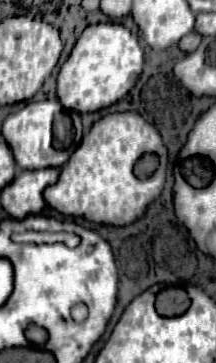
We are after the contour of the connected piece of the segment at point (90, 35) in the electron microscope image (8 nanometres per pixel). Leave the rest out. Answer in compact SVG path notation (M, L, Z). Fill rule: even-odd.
M98 23L88 25L78 37L72 53L58 73L58 99L66 109L92 113L120 101L138 81L144 65L144 51L138 37L124 25Z

